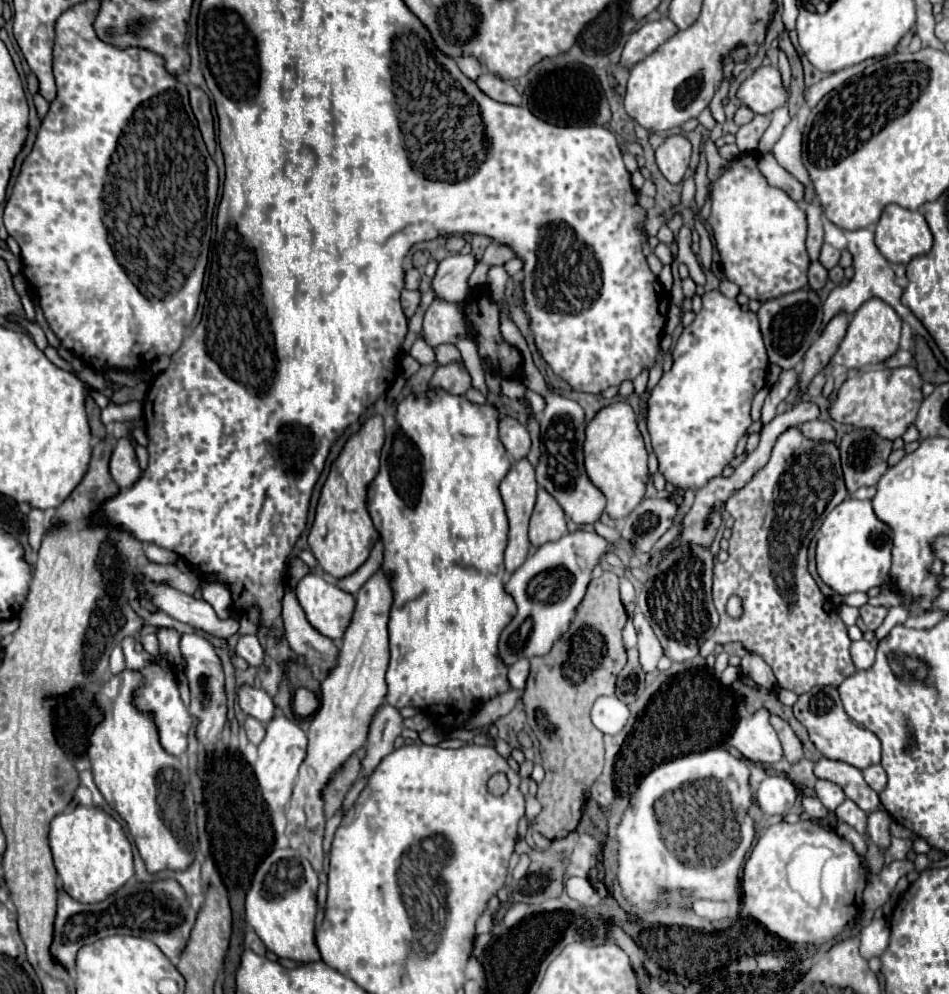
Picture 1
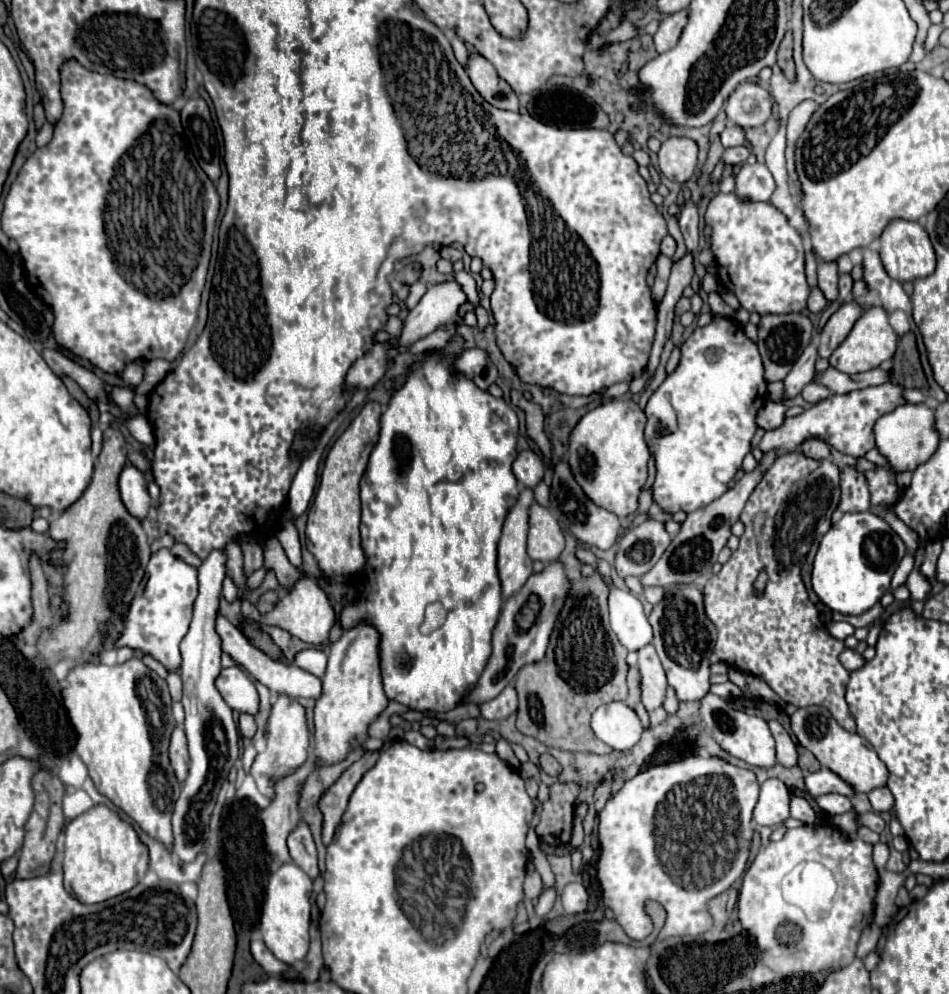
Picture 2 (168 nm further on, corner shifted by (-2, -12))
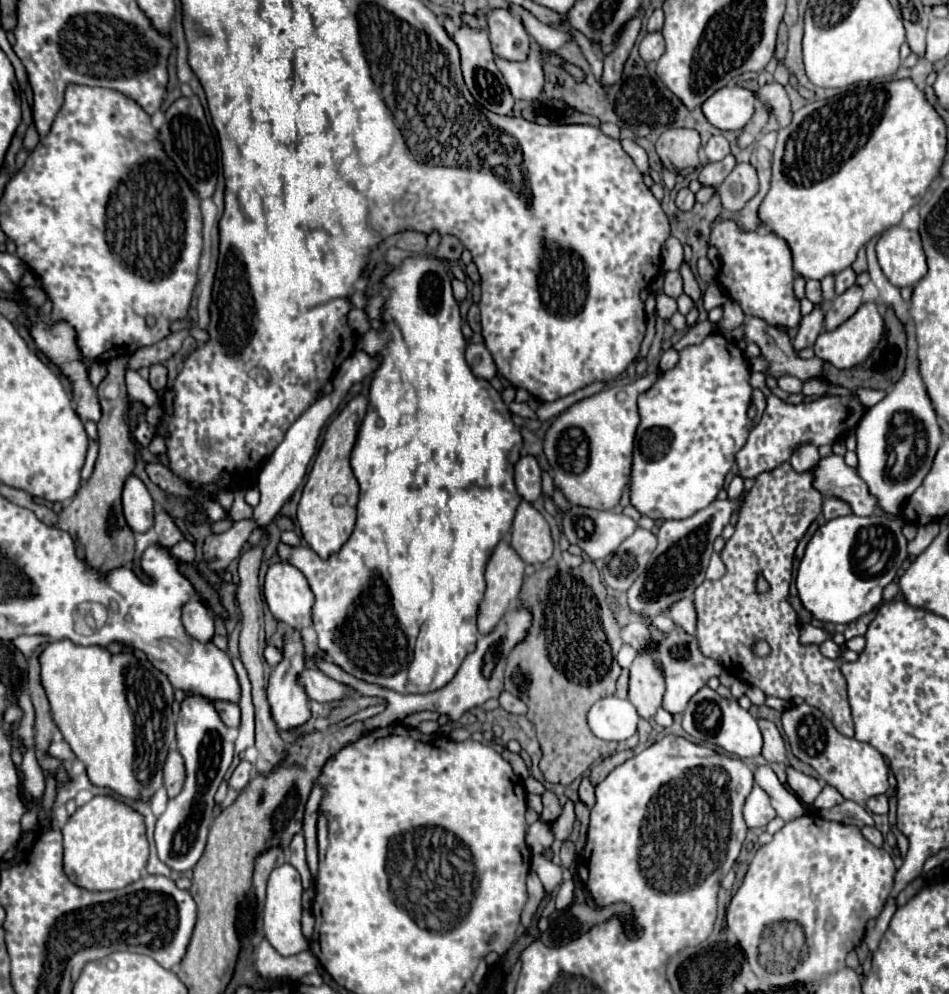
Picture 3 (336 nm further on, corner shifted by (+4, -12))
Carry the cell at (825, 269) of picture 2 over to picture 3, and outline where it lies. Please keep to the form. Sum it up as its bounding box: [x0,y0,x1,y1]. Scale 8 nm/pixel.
[805,281,821,303]

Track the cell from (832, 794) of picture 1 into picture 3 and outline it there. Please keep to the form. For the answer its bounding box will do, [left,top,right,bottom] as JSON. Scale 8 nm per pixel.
[813,785,845,811]

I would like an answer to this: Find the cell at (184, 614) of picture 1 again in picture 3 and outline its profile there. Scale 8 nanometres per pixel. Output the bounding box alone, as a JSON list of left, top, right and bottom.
[301,669,353,703]

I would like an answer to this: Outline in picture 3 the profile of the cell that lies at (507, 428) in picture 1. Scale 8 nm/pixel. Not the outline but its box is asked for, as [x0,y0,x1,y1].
[515,455,541,503]

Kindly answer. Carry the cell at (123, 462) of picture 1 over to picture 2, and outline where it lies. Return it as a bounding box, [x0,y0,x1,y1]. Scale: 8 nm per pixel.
[119,463,151,519]

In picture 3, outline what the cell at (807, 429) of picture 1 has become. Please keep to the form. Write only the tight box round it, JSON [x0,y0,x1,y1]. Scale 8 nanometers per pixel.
[789,445,819,473]

